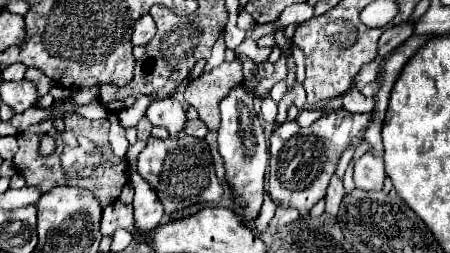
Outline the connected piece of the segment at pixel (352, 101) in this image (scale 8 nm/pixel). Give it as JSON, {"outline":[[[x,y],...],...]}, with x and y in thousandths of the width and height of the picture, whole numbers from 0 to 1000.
{"outline":[[[796,352],[773,360],[773,375],[760,375],[762,427],[769,439],[809,439],[822,447],[831,431],[831,391],[827,383],[809,383]]]}

